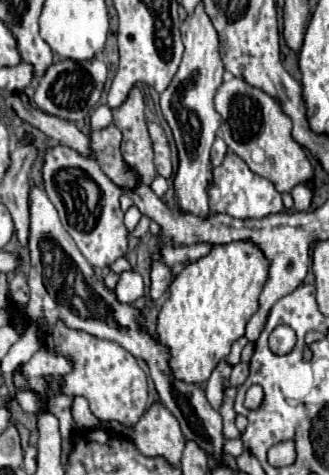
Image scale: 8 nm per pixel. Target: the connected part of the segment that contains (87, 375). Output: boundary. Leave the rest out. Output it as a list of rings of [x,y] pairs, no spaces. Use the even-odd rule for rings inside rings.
[[[64,323],[54,327],[40,327],[42,339],[48,347],[66,355],[74,361],[74,371],[64,377],[64,385],[60,387],[66,395],[82,395],[90,403],[90,411],[96,419],[108,423],[118,421],[122,425],[134,425],[146,411],[146,377],[140,369],[134,355],[130,355],[122,345],[106,339],[96,339],[84,331],[68,329]]]

